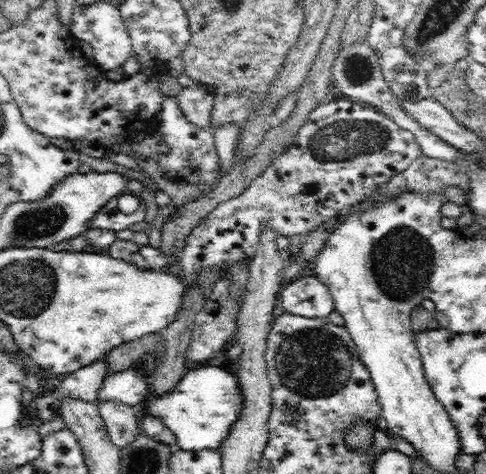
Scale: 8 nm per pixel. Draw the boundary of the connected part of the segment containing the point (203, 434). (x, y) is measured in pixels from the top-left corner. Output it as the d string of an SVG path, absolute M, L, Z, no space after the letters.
M208 362L192 365L179 380L174 392L165 395L148 392L138 411L161 419L176 436L177 449L201 451L207 448L220 448L220 444L227 438L233 424L239 418L243 402L238 376L215 363Z

